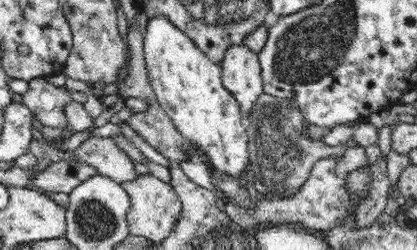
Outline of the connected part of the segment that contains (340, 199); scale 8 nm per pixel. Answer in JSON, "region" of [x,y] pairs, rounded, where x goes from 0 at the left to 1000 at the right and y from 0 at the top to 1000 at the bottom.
{"region":[[[866,580],[839,588],[825,604],[825,616],[813,628],[787,628],[763,640],[746,672],[743,704],[734,728],[719,748],[719,760],[705,784],[679,796],[633,788],[626,804],[614,804],[604,832],[571,828],[542,804],[535,832],[537,852],[547,860],[552,880],[571,892],[585,916],[609,916],[616,896],[638,888],[652,892],[710,892],[719,908],[755,916],[760,928],[775,928],[799,912],[818,876],[825,876],[830,832],[839,816],[839,772],[830,756],[827,716],[835,696],[859,672],[887,664],[887,648],[878,628],[875,588]]]}

